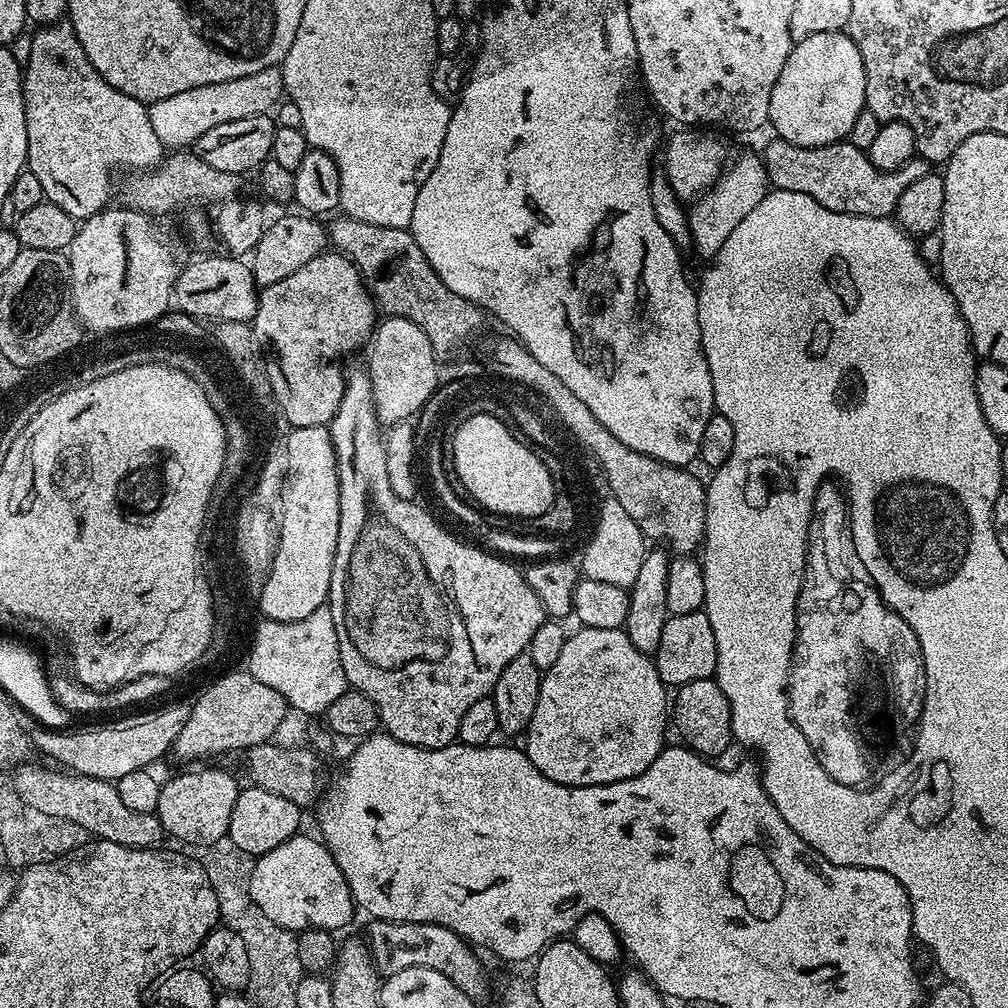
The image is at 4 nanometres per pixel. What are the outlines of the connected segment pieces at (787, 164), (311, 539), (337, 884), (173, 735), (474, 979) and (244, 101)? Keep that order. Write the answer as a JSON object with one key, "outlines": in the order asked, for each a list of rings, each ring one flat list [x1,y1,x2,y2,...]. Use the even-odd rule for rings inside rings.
{"outlines":[[[772,138,762,151,762,159,773,189,794,190,814,198,814,202,826,206,826,210,870,218,891,217,902,193,930,172,928,161,919,158,906,161,897,172,883,172,874,166,874,162,870,162,865,149,855,148,851,142,803,148]],[[325,426,292,428,286,439,288,475,282,492,282,532,258,608,269,620,294,622,325,607,338,546,338,470,332,433]],[[304,835,291,836,282,846,255,857,250,896,266,919,292,933,299,934,307,928,325,928,335,933,336,928,344,928,352,920,352,891,323,839]],[[187,707,164,708,161,712,132,716,128,724,104,724,101,728,57,730,40,726,36,728,36,733,31,733,30,739,37,753,40,751,50,759,57,760,60,763,57,765,69,773,115,782,122,778,122,774,151,769,155,760,162,759,164,755,167,757,188,718,188,711]],[[372,920,369,925,366,943,381,977,387,978,411,968,429,968,438,970,438,974,446,974,446,978,450,978,450,982,454,982,454,986,474,1002,487,998,488,972,475,956,477,953,454,930,437,924,389,920]],[[279,67,258,70,258,74,246,74,246,78,182,90,182,94,170,94,170,98,162,98,148,105,150,126,154,126,154,134,158,134,165,149,184,150,202,138,206,130,222,126,222,122,235,122,238,118,271,113,281,103,284,95,284,73]]]}

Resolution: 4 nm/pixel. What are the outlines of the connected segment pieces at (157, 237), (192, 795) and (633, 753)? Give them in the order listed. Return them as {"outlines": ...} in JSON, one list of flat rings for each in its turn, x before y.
{"outlines":[[[109,206,103,212,94,214,89,220,83,221,77,227,74,238,66,250,66,255,70,266,70,274,72,275,70,285,72,305,80,310,80,314,83,317,80,324,87,331,89,328,92,332,120,332,123,328,140,328,143,324,155,325,157,323,157,312,160,312,160,309,166,312,169,311,170,305,173,303,172,288,176,284,176,279,180,276,182,259,180,260,179,254,176,253,176,244,172,241,171,234,162,225,155,224,152,220,155,219,150,218,149,213,146,212,136,212,133,208,123,206]],[[204,766,198,772,184,772,173,780,160,785,158,806,155,813,165,833,187,846,208,847,228,835,230,814,234,814,234,802,238,802,241,785,228,772]],[[581,627,580,632,572,632,569,635,566,646,562,646,562,655,555,660,554,666,550,666,540,677,540,693,538,694,538,706,534,706,534,718,530,718,530,726,526,733,528,745,526,751,530,762,546,778,550,778,559,784,565,784,571,788,585,788,595,784,613,784,640,776,660,756,666,747,664,735,670,732,670,692,662,682,662,678,656,669,656,661,649,653,640,652,630,642,630,638,623,630,598,630,597,628]]]}

